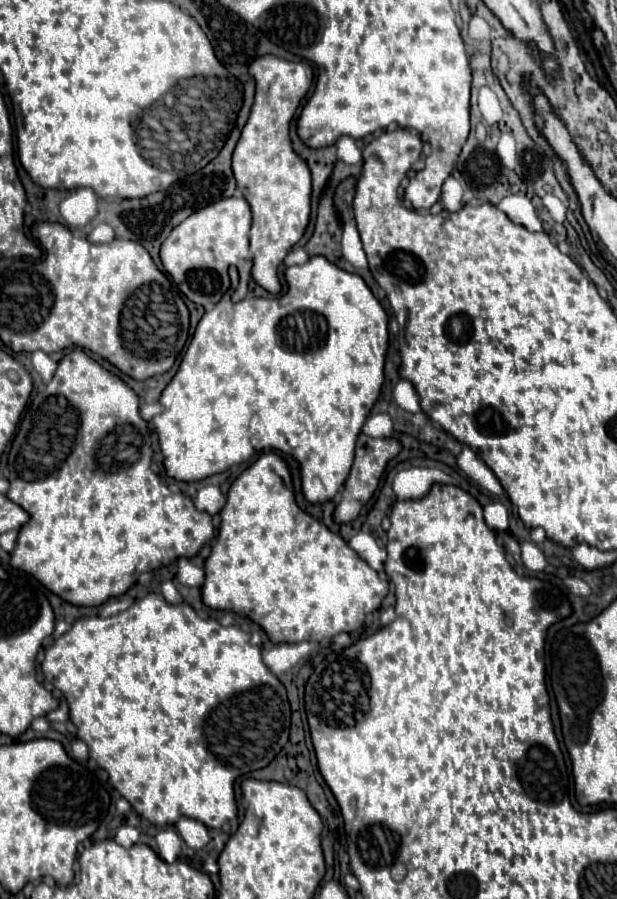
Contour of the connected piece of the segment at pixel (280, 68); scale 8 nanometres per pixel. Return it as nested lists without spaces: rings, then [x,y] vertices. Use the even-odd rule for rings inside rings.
[[[265,55],[259,57],[251,63],[249,73],[257,81],[257,93],[255,93],[255,105],[251,109],[249,121],[243,127],[240,138],[233,151],[233,175],[237,179],[237,189],[243,191],[247,201],[251,203],[253,211],[253,227],[251,227],[251,253],[253,253],[253,279],[265,287],[269,293],[277,295],[281,291],[281,281],[279,281],[279,267],[291,247],[303,237],[309,217],[311,217],[311,177],[309,177],[309,167],[305,161],[293,151],[291,139],[289,139],[289,127],[291,119],[301,103],[301,99],[307,95],[313,83],[313,69],[305,61],[285,61],[275,55]]]

